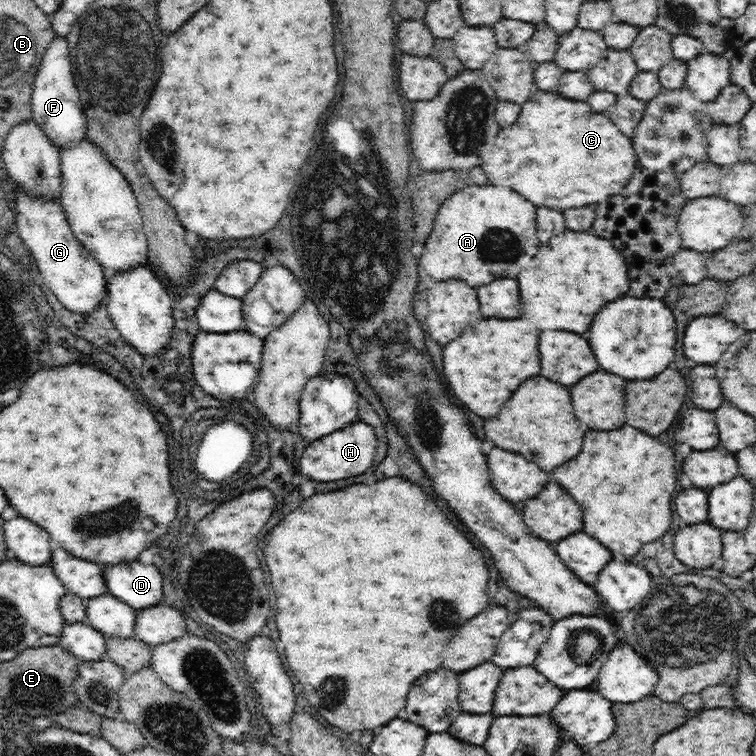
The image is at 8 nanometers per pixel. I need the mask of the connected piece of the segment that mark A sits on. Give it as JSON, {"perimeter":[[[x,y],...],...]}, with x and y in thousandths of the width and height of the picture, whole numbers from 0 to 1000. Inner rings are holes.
{"perimeter":[[[659,246],[606,251],[583,270],[575,291],[574,304],[563,316],[563,331],[553,337],[558,339],[556,349],[574,370],[606,368],[622,378],[635,378],[667,365],[683,368],[690,347],[709,339],[714,325],[709,312],[709,272],[685,254]],[[651,280],[672,280],[672,291],[651,288]]]}

